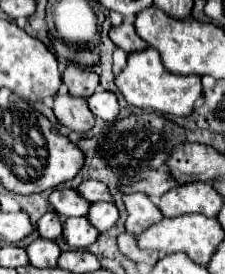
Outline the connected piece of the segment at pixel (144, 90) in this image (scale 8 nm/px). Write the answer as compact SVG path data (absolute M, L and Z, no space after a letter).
M148 47L144 51L134 51L128 55L126 67L116 77L116 87L124 95L124 99L140 109L152 109L166 115L190 115L194 101L202 95L202 85L198 75L174 75L164 65L160 55Z

